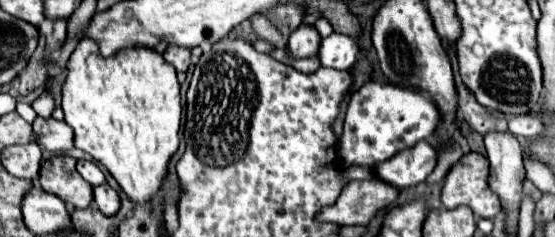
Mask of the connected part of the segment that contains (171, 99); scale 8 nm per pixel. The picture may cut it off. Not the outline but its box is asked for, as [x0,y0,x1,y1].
[62,38,182,204]

